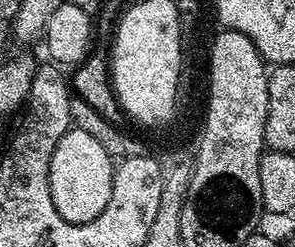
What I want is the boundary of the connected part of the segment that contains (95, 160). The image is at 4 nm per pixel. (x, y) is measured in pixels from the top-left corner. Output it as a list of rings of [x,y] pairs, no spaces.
[[[69,128],[58,140],[58,148],[54,148],[54,156],[50,160],[50,196],[54,200],[54,208],[58,208],[58,216],[62,220],[70,220],[74,224],[86,224],[94,220],[110,204],[110,192],[114,181],[114,159],[112,155],[90,136],[90,132],[82,132]]]

